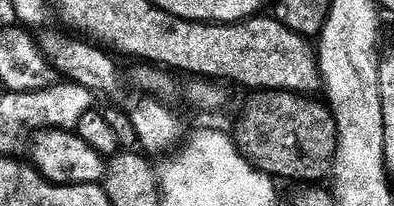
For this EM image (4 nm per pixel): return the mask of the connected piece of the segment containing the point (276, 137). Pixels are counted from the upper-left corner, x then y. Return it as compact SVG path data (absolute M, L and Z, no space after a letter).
M256 91L254 93L248 94L247 104L243 107L243 112L239 115L239 120L235 123L235 131L233 130L233 138L235 141L235 148L240 151L240 153L247 158L247 162L251 164L252 167L257 171L262 171L264 175L269 175L274 177L276 180L279 179L296 179L296 184L299 185L315 185L323 179L332 174L335 165L335 145L336 145L336 132L335 123L332 120L332 114L330 110L322 102L313 103L311 98L304 97L299 93L292 93L290 91Z

